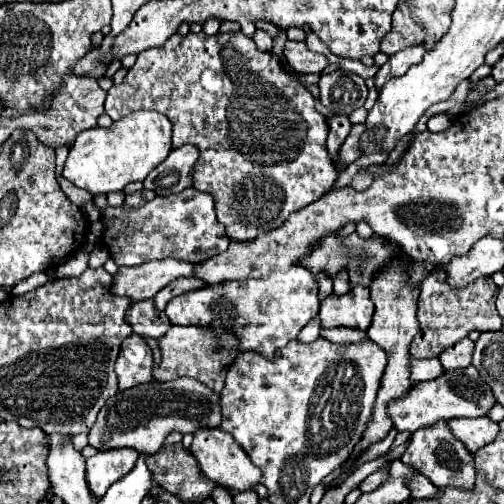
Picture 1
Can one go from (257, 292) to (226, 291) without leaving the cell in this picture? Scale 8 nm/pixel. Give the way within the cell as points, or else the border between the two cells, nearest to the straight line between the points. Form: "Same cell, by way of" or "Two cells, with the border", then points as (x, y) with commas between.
Same cell, by way of (241, 301)

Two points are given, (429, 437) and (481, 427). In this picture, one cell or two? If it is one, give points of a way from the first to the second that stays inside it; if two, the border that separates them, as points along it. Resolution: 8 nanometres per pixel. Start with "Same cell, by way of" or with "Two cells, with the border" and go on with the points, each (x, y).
Two cells, with the border (446, 421), (451, 433), (473, 455)

